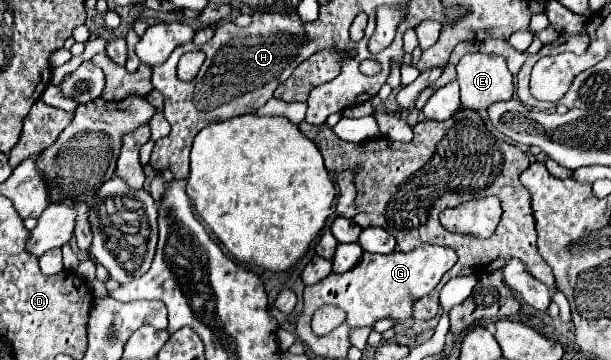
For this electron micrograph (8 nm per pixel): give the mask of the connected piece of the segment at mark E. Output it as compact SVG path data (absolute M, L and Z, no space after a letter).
M467 53L457 63L457 81L461 85L461 105L473 111L507 101L515 93L513 75L499 55Z

